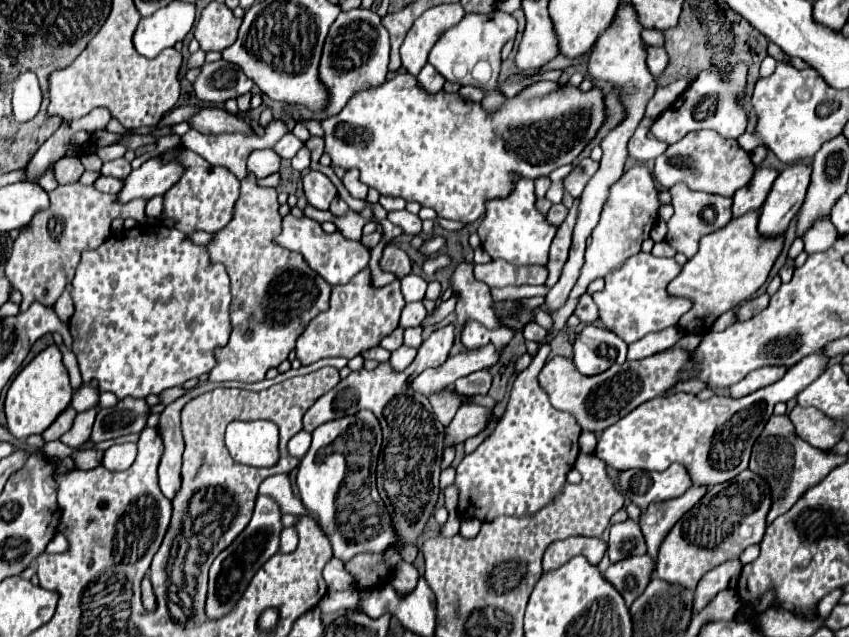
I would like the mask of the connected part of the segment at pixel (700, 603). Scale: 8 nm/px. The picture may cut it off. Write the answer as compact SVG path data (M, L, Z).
M727 561L715 569L711 569L697 585L697 591L695 591L695 609L691 611L693 617L709 605L709 601L723 589L727 589L729 585L729 579L733 575L739 575L741 573L741 561Z

